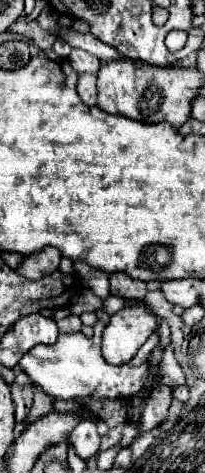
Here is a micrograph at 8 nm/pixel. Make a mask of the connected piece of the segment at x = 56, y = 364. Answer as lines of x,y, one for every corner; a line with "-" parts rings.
97,320
95,324
95,336
87,340
81,332
79,334
59,334
57,342
51,346
35,346
29,350
21,362
19,368
49,396
57,400
73,400
73,398
95,398
95,400
127,400
137,396
149,378
149,354
157,346
159,336
153,334
137,352
137,356
123,366
111,366
105,362
101,354
101,336
105,330
105,324

